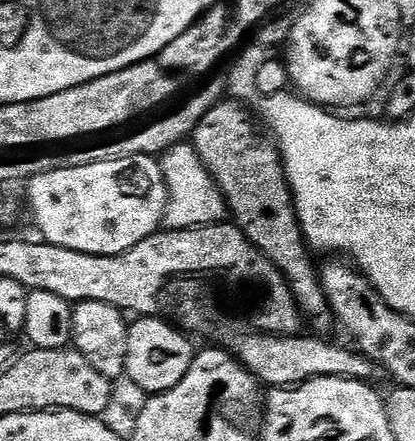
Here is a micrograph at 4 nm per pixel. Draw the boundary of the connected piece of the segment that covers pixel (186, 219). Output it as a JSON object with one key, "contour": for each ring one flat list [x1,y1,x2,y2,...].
{"contour":[[182,143,174,149,166,149,160,163,169,192,163,222,165,229,195,229,199,225,215,225,226,220,225,196,213,181,213,176,205,170,205,164,192,144]]}

